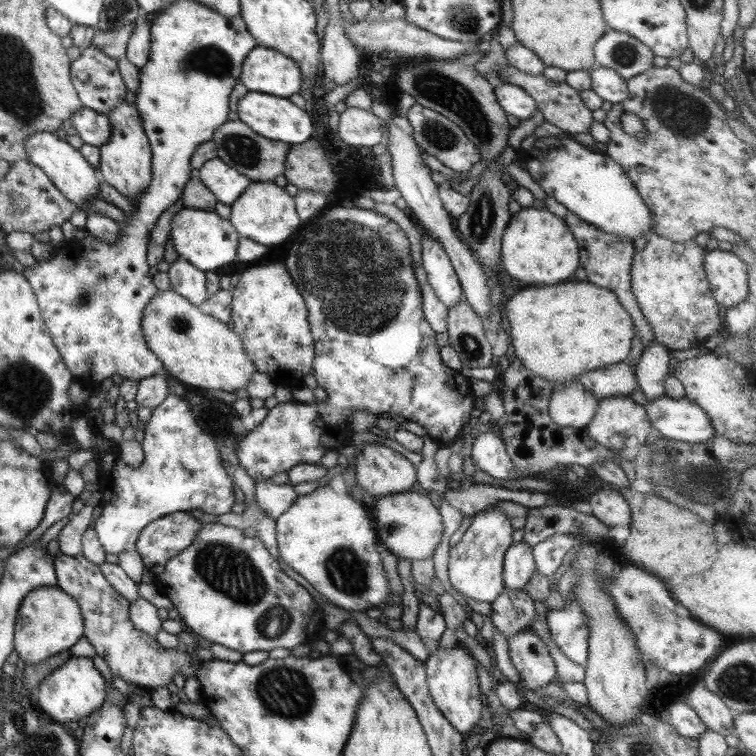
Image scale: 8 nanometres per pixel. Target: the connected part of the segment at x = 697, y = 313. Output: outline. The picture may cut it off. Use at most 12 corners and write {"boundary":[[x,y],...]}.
{"boundary":[[656,232],[631,289],[670,352],[717,333],[720,304],[695,239]]}

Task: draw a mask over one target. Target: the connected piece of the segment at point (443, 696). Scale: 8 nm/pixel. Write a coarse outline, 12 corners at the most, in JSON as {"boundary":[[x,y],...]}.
{"boundary":[[465,646],[425,662],[429,693],[465,737],[482,705],[475,659]]}

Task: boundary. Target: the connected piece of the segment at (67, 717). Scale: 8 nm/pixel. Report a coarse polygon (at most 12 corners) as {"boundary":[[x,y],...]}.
{"boundary":[[68,657],[38,685],[51,721],[79,721],[106,700],[90,657]]}

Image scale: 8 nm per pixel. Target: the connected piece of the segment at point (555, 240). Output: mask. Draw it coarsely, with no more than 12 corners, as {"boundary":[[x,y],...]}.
{"boundary":[[523,208],[499,264],[538,287],[569,281],[578,243],[548,209]]}

